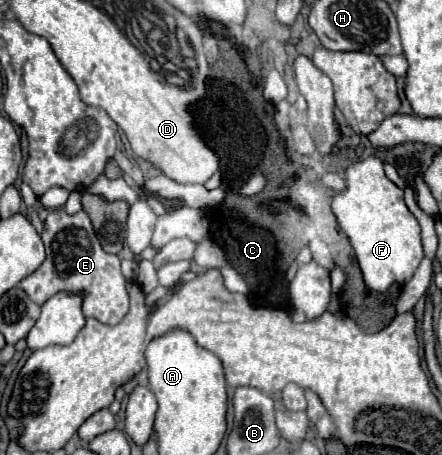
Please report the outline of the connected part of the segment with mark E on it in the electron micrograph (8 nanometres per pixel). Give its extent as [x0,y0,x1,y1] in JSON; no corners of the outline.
[18,208,130,326]

